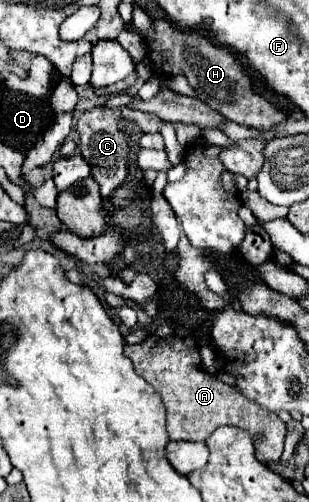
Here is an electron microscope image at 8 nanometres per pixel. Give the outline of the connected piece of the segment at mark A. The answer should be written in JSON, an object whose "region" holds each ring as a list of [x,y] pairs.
{"region":[[[166,322],[140,344],[126,344],[124,354],[134,362],[136,372],[162,396],[168,412],[170,440],[206,440],[218,426],[236,426],[250,432],[260,462],[280,460],[286,424],[274,412],[266,412],[266,408],[258,408],[258,404],[246,400],[234,386],[224,384],[216,376],[206,376],[198,342],[189,329]]]}

